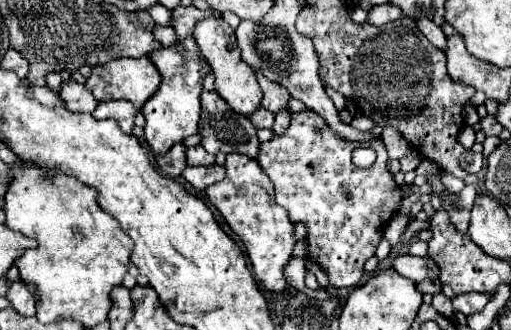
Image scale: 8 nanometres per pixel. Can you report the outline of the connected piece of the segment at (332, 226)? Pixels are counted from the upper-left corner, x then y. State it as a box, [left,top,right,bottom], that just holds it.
[257,111,401,289]

